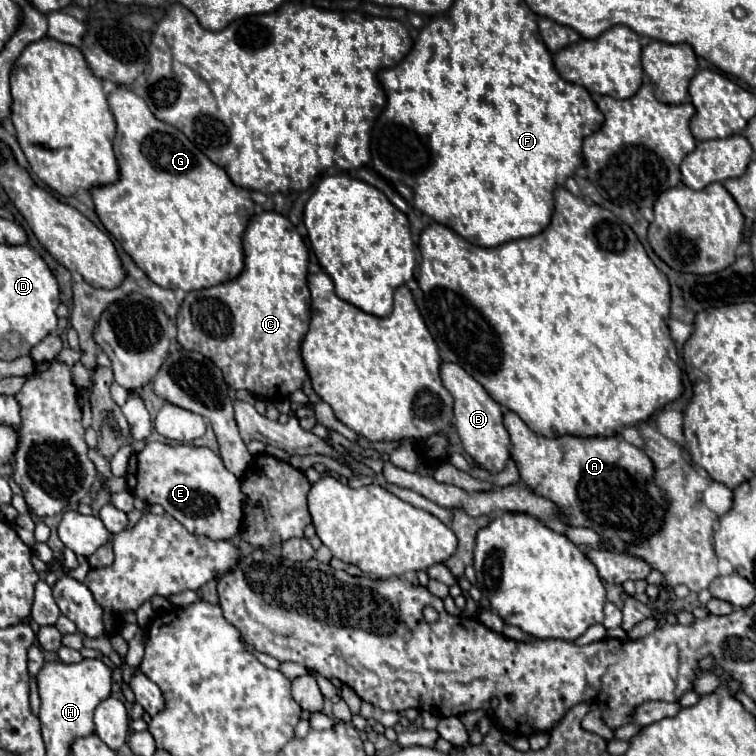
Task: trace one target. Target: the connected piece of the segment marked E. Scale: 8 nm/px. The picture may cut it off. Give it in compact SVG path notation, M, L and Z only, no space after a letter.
M148 443L140 453L134 453L128 463L128 489L132 495L140 497L146 503L160 503L166 513L170 513L174 519L184 523L188 531L194 535L208 535L210 539L232 539L242 525L244 517L244 501L248 497L240 489L240 479L230 473L220 455L210 451L208 447L194 447L194 445L168 445L168 443Z

